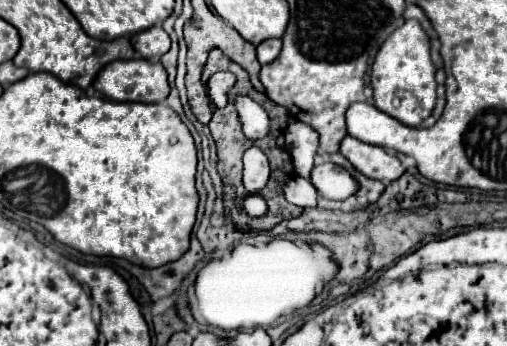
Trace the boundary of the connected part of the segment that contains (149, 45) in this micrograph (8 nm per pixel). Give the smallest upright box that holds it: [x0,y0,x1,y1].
[130,26,170,58]

